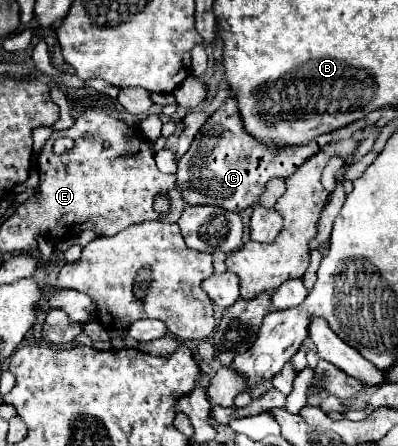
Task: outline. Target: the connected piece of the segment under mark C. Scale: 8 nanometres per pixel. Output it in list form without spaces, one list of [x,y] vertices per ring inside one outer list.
[[[228,98],[200,128],[196,138],[192,140],[188,152],[178,160],[178,188],[182,190],[182,196],[188,204],[212,204],[222,206],[226,210],[240,212],[248,206],[258,204],[264,186],[272,178],[286,178],[294,174],[294,170],[318,150],[318,146],[328,144],[338,138],[350,138],[356,130],[364,128],[366,120],[352,122],[350,126],[344,126],[342,130],[336,130],[334,134],[326,134],[322,138],[316,138],[316,142],[298,146],[298,148],[280,148],[280,146],[262,146],[260,142],[254,142],[240,120],[238,104],[234,98]]]

